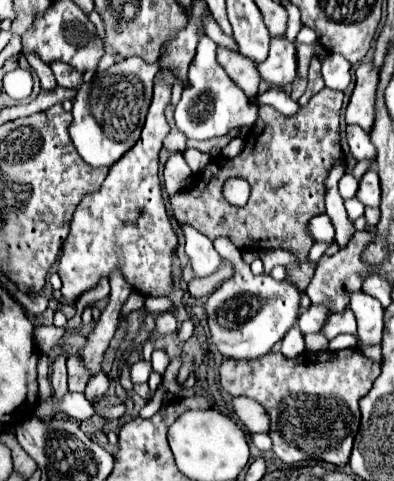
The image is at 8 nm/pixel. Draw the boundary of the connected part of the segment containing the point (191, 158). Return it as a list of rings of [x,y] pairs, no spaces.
[[[188,148],[188,150],[184,150],[182,154],[184,154],[188,166],[192,168],[192,172],[198,172],[200,168],[204,168],[204,166],[210,162],[210,156],[208,156],[208,154],[204,154],[204,152],[200,152],[200,150],[194,150],[194,148]]]

